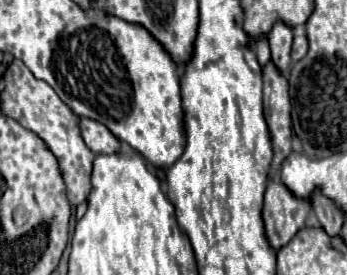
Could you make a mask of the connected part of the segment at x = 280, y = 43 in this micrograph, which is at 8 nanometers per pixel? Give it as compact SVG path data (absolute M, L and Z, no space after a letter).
M277 23L269 35L269 47L271 47L271 61L283 75L291 67L291 43L293 43L293 29L289 29L283 23Z

